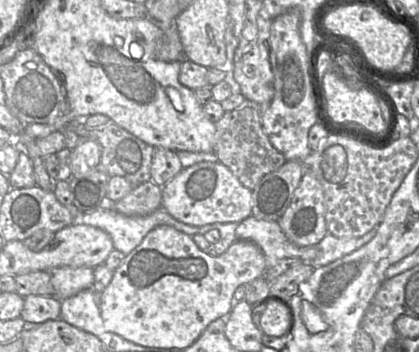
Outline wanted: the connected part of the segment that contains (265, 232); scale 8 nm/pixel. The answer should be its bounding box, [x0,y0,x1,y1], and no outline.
[235,215,318,268]

